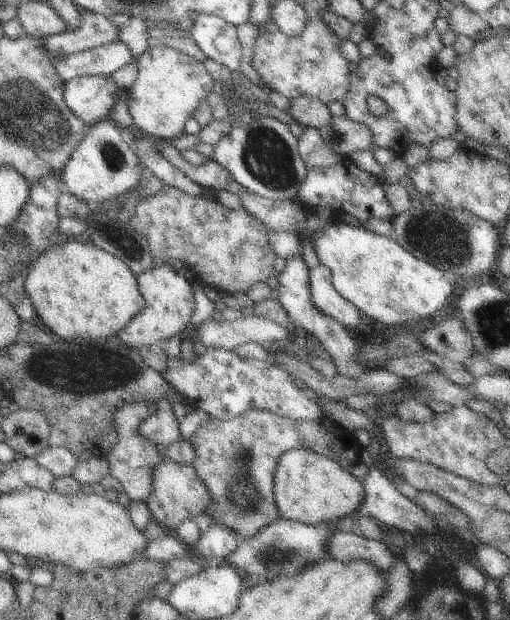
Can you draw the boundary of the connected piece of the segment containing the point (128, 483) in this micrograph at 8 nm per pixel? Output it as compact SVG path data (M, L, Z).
M123 404L115 412L115 428L118 439L111 448L108 458L109 472L122 485L127 495L135 502L147 502L153 492L153 470L162 460L162 455L157 452L156 444L143 438L139 434L139 426L157 410L156 404Z

